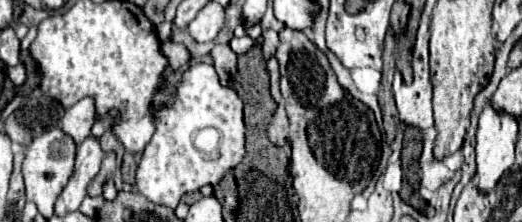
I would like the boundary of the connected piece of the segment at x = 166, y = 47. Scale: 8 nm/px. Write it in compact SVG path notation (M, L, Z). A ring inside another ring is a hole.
M161 42L161 52L169 58L169 68L165 76L171 76L179 66L187 64L193 58L191 52L183 44L177 44L177 42Z

